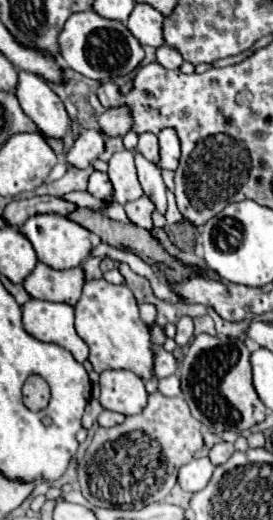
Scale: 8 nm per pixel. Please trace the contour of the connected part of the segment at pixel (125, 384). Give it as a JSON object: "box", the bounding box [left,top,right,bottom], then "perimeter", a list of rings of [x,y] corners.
{"box":[100,369,146,415],"perimeter":[[[126,369],[100,373],[100,405],[122,415],[136,415],[146,407],[144,381]]]}

